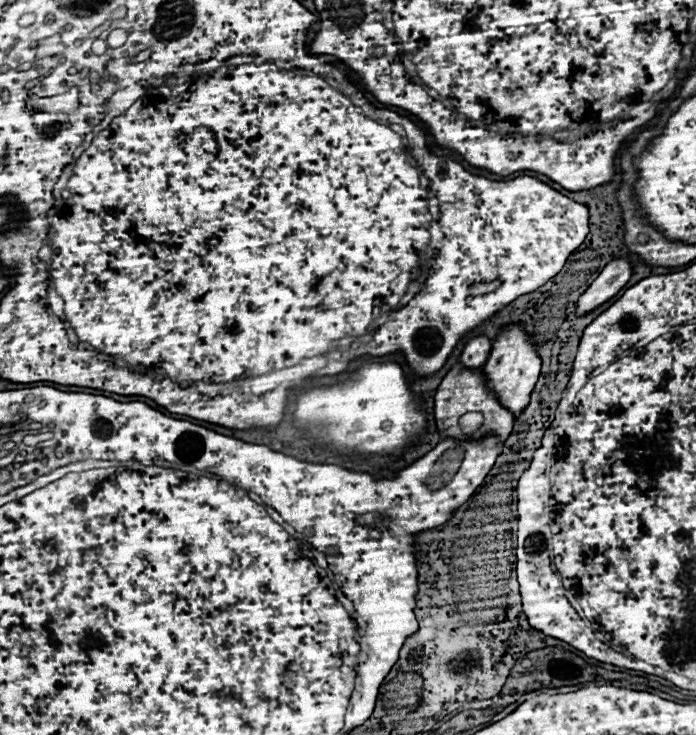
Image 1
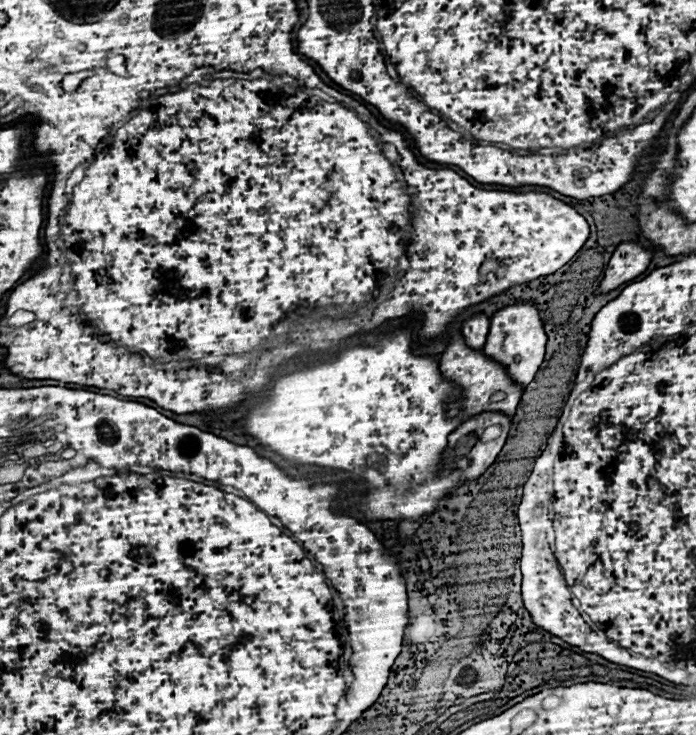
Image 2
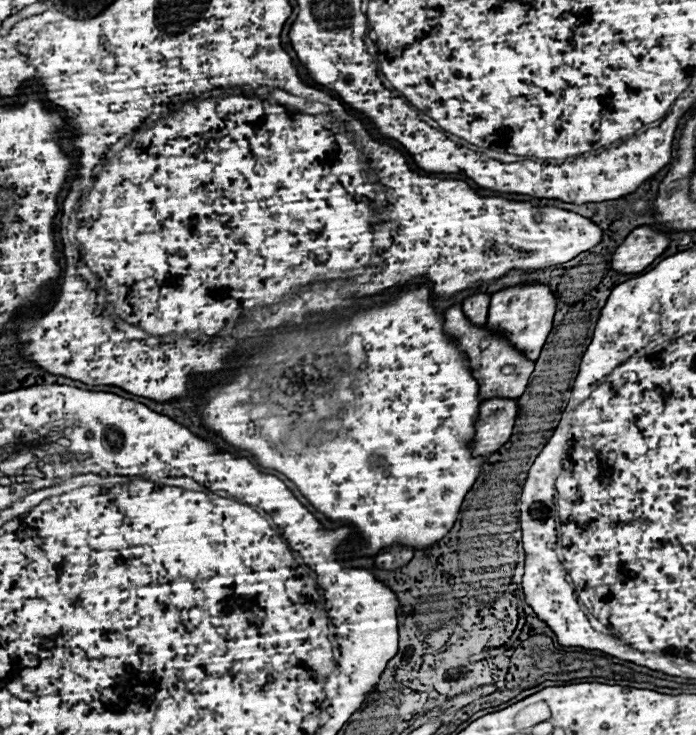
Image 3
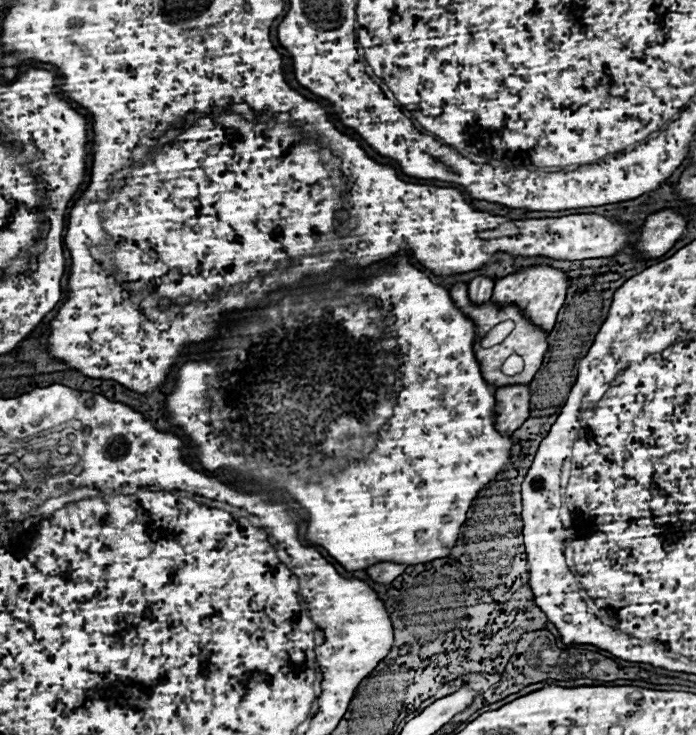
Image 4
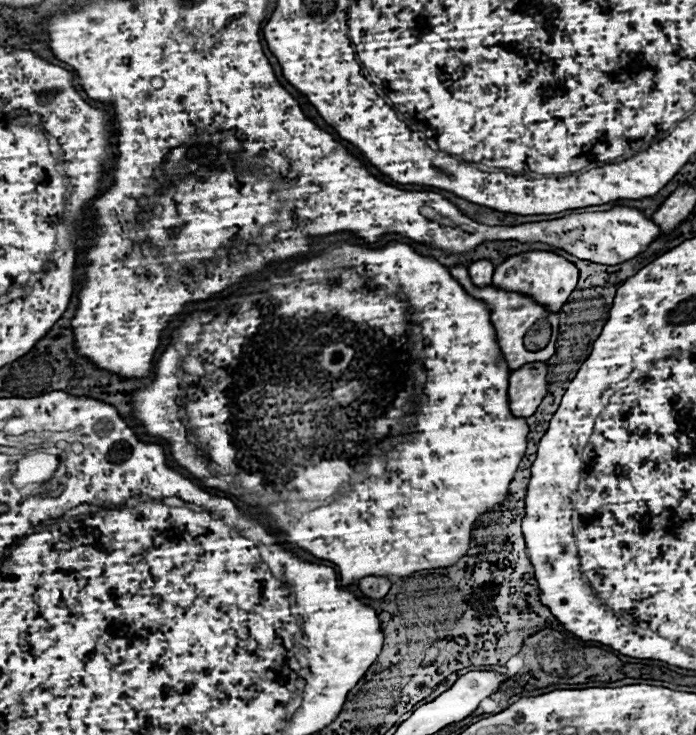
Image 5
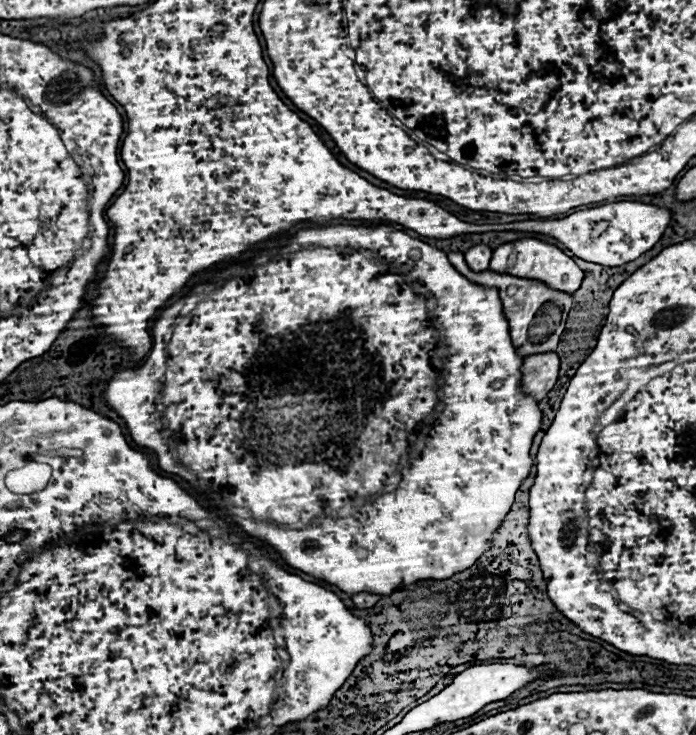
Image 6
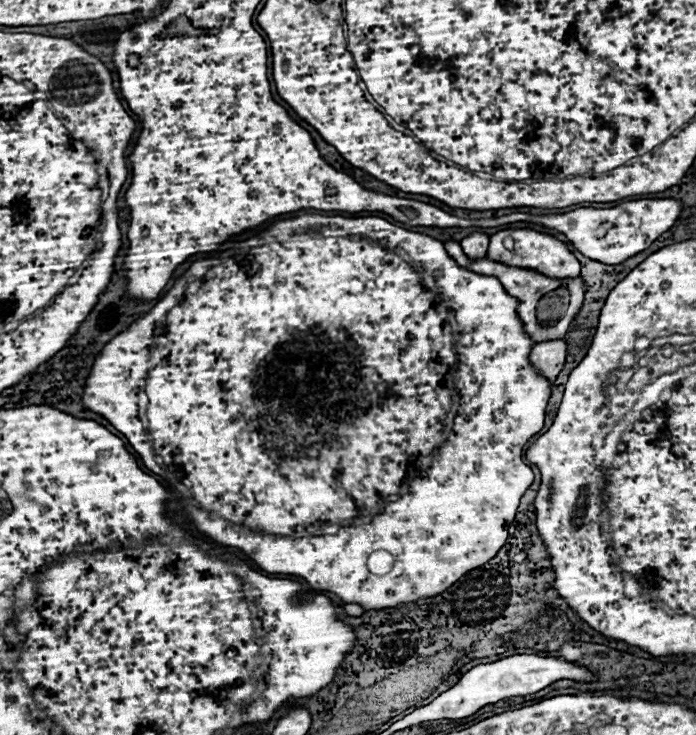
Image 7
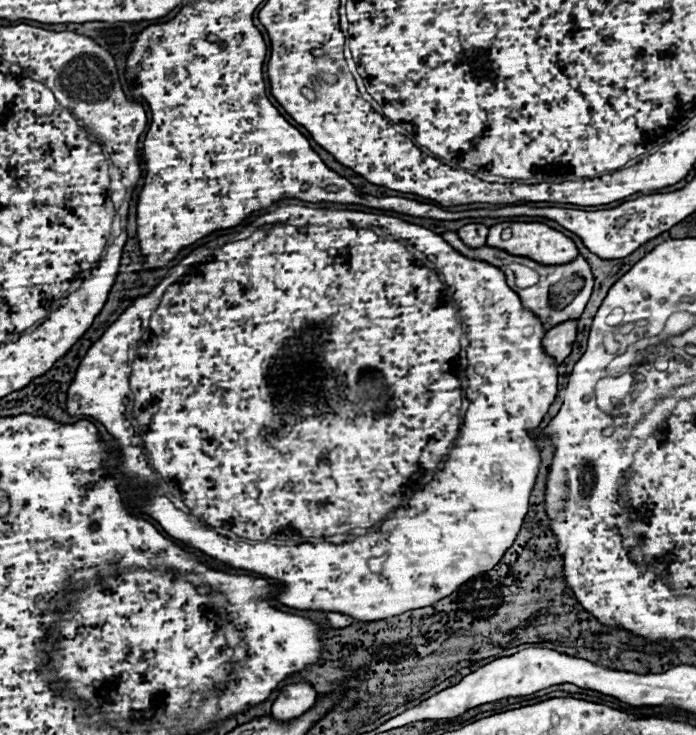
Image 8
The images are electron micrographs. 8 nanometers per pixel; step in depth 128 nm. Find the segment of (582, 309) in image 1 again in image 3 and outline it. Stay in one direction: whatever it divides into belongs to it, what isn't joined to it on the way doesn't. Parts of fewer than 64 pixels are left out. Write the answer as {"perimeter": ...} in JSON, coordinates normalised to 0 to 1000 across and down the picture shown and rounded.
{"perimeter":[[[937,307],[908,313],[879,346],[879,367],[885,373],[917,373],[934,362],[963,332],[960,316]]]}

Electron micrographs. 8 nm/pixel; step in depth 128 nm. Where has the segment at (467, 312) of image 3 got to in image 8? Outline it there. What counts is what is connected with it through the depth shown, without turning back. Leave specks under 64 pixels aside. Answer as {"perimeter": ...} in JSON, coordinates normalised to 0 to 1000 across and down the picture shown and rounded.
{"perimeter":[[[670,305],[658,313],[658,321],[664,329],[670,329],[670,335],[675,337],[687,337],[698,332],[698,321],[701,321],[701,310],[693,305]]]}

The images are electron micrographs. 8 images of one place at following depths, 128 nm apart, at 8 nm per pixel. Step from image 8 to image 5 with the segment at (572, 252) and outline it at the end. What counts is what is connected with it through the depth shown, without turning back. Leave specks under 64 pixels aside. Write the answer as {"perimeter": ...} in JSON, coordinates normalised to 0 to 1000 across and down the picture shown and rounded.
{"perimeter":[[[776,340],[730,351],[724,359],[718,359],[710,367],[710,376],[707,376],[707,389],[718,395],[756,400],[759,405],[767,405],[767,411],[784,416],[784,422],[796,422],[796,424],[802,424],[813,414],[816,403],[828,395],[828,384],[830,384],[830,367],[822,356],[793,343],[776,343]]]}

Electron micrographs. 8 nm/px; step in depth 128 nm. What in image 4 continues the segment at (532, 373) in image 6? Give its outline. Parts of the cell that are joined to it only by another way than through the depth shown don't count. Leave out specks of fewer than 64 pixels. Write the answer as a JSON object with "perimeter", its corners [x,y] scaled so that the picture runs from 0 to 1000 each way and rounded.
{"perimeter":[[[756,522],[724,525],[713,531],[713,585],[733,593],[761,566],[761,531]]]}

